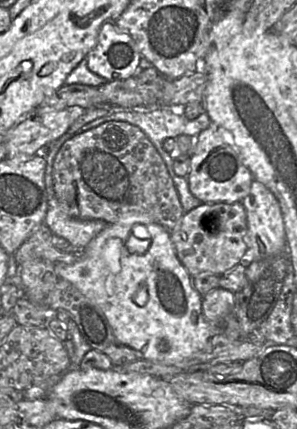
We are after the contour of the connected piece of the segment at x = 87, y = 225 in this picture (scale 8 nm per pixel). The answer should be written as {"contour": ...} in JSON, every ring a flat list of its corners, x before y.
{"contour":[[54,188,46,191,48,210,44,223,54,235,66,239,73,247,85,248,108,225,103,220,82,220,68,215,61,208]]}

